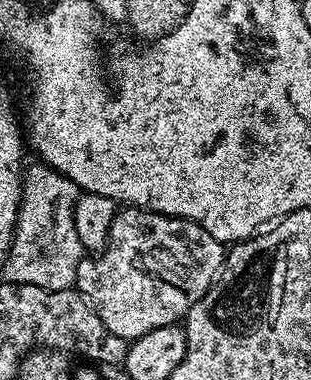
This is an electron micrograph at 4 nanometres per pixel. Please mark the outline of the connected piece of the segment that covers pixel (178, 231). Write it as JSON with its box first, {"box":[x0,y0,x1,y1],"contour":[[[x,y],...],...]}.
{"box":[75,206,226,340],"contour":[[[125,206],[118,209],[113,223],[109,229],[109,239],[104,250],[94,253],[92,256],[82,257],[79,268],[77,269],[77,281],[75,289],[86,302],[89,303],[95,313],[99,316],[99,320],[103,320],[103,324],[107,324],[107,328],[115,336],[126,340],[132,340],[143,336],[147,332],[151,332],[151,328],[163,328],[180,323],[184,319],[185,313],[190,310],[193,305],[198,302],[201,297],[213,287],[217,281],[217,275],[221,273],[221,265],[225,262],[226,247],[219,240],[215,240],[215,236],[211,236],[211,232],[207,232],[199,224],[195,224],[186,218],[172,218],[166,214],[160,214],[154,210],[140,210],[138,206]]]}

